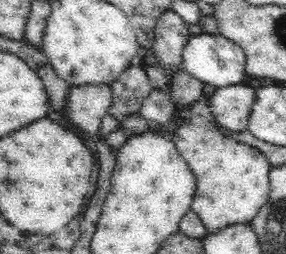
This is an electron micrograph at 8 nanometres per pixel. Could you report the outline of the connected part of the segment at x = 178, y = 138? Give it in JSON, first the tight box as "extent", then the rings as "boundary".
{"extent":[171,97,270,235],"boundary":[[[205,97],[199,99],[189,111],[178,113],[177,122],[178,127],[171,140],[195,176],[195,191],[190,209],[198,215],[203,223],[206,235],[213,235],[234,224],[250,224],[268,200],[270,190],[268,159],[257,148],[249,147],[247,143],[241,143],[239,140],[233,139],[232,136],[224,135],[210,114],[208,101]]]}

